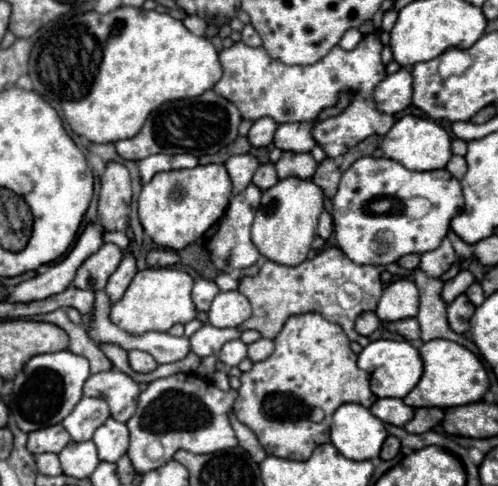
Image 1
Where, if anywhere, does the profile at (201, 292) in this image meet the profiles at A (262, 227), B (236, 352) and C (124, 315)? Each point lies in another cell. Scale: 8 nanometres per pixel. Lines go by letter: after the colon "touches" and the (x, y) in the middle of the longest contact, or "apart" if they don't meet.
A: apart
B: apart
C: touches (191, 296)

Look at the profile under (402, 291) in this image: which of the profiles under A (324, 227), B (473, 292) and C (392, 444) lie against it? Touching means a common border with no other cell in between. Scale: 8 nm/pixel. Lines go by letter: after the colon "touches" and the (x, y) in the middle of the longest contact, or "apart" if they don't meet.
A: apart
B: apart
C: apart

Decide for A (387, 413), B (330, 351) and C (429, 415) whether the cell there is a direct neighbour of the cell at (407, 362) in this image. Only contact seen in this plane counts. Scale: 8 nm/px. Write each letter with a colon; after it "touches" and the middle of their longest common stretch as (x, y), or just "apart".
A: touches (390, 397)
B: touches (369, 375)
C: apart

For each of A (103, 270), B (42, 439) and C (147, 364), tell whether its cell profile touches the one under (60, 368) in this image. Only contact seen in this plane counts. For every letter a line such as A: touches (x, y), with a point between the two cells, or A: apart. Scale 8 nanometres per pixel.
A: apart
B: touches (44, 427)
C: apart

